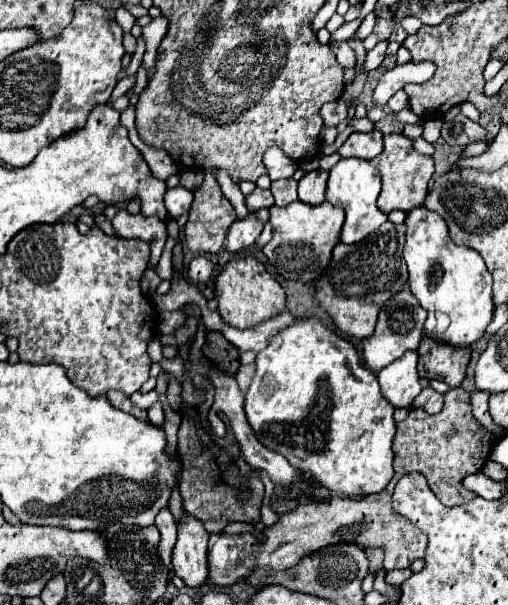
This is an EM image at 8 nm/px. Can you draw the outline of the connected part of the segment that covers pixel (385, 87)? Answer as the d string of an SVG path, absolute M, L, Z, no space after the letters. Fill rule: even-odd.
M407 62L403 66L395 66L379 78L377 88L373 90L373 102L377 106L385 106L387 100L397 90L401 90L405 84L409 84L409 82L421 84L421 82L429 80L433 76L433 72L435 72L435 64L431 64L431 62L421 62L421 64Z

